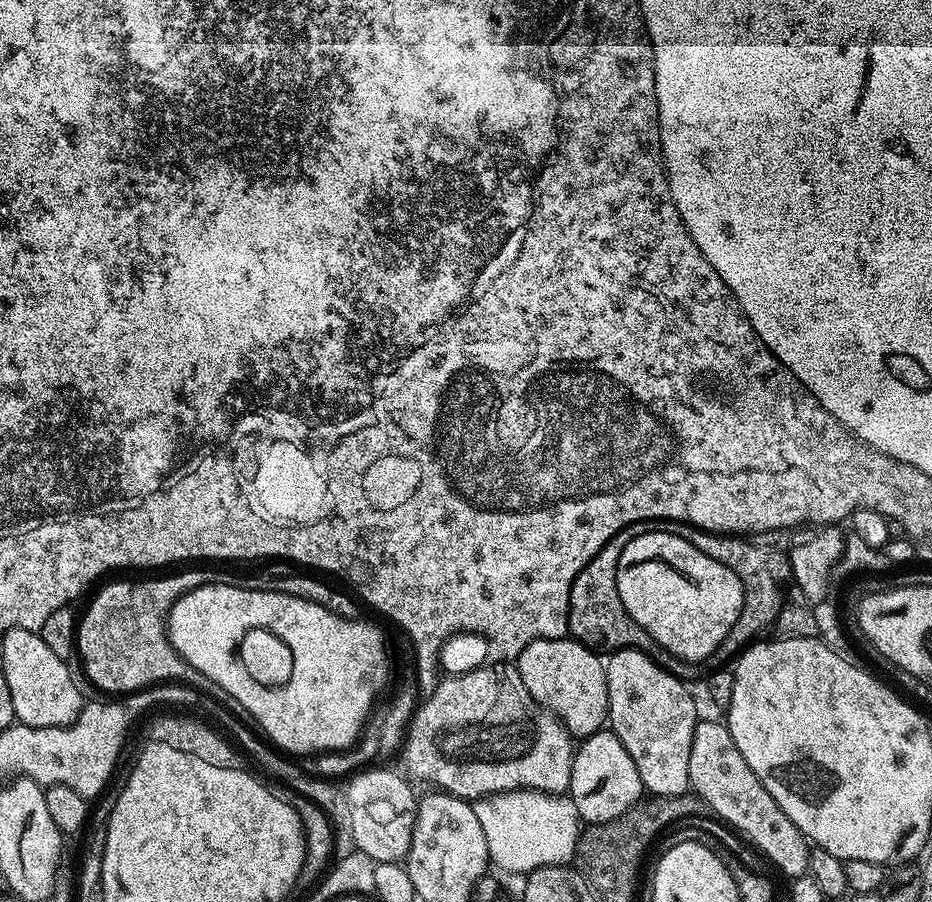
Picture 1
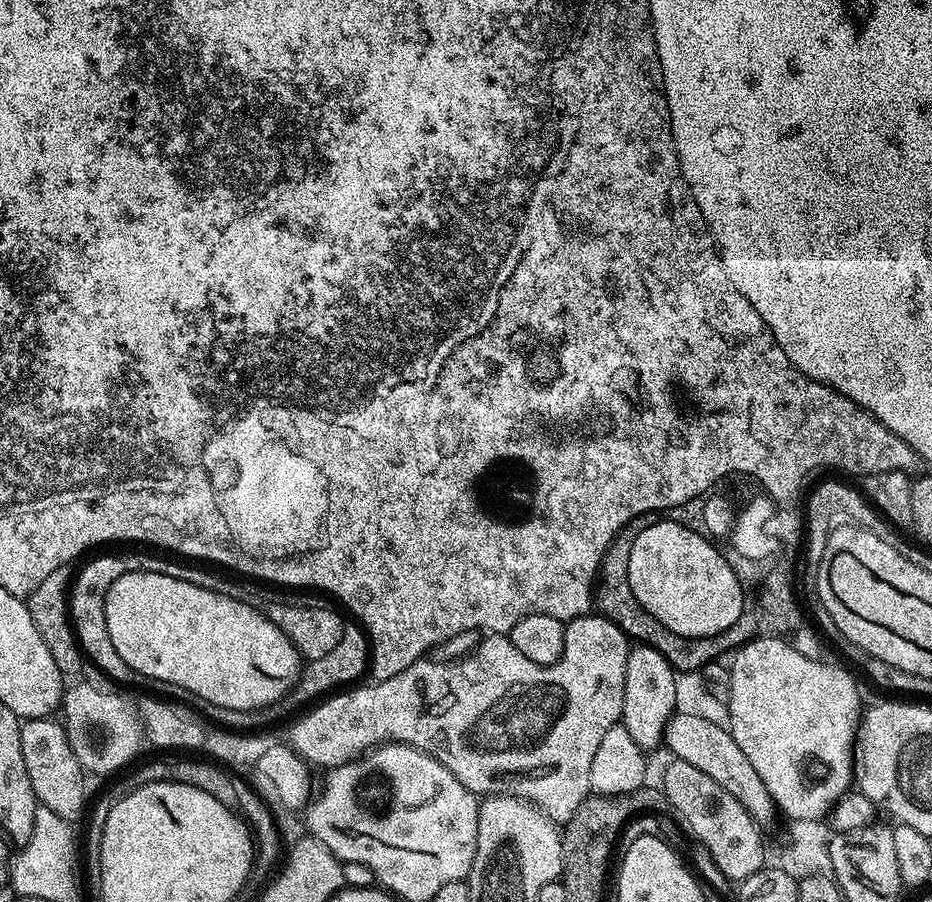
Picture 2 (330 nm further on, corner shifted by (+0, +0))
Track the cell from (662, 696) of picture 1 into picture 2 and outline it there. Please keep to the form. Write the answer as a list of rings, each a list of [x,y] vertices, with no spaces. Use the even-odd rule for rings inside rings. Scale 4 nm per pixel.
[[[636,646],[628,653],[626,686],[620,719],[634,742],[645,750],[660,748],[668,720],[676,711],[676,672],[654,648]]]

